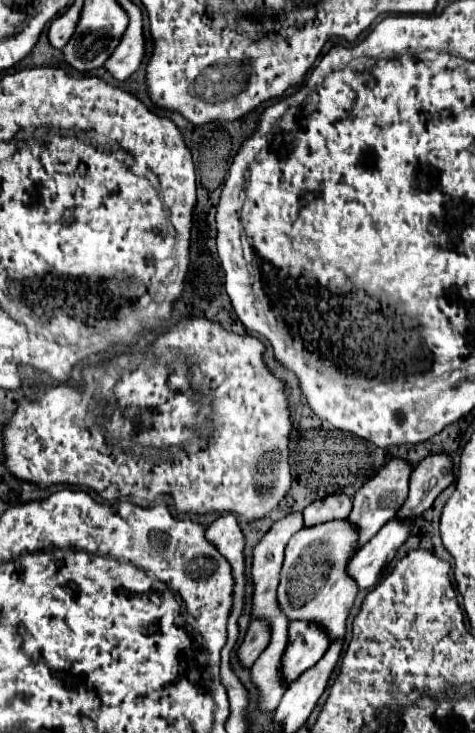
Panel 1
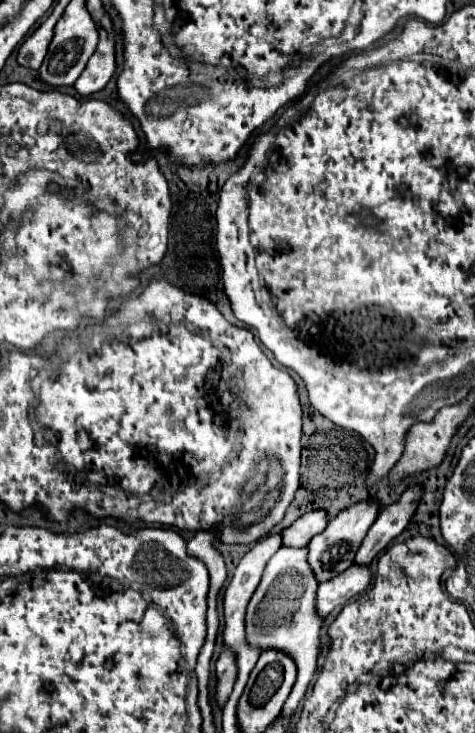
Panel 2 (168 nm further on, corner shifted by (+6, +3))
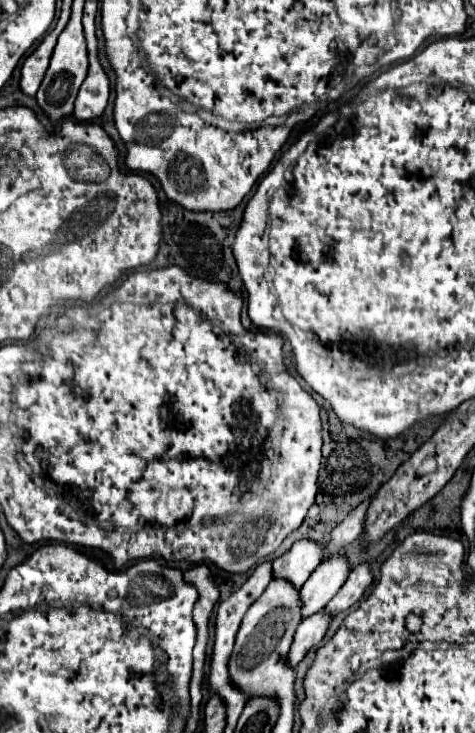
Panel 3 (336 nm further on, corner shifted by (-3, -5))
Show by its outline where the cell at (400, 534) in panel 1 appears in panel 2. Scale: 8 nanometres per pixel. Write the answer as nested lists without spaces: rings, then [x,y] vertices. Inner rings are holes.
[[[353,563],[349,569],[339,573],[337,577],[319,585],[317,591],[317,609],[323,617],[327,617],[335,607],[345,605],[349,599],[365,591],[371,583],[371,567],[361,567]]]

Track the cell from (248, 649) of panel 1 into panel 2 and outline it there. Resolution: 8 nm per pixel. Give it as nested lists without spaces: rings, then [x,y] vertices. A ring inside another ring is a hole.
[[[225,649],[219,655],[217,663],[215,663],[215,671],[217,671],[217,701],[219,701],[221,707],[227,701],[227,697],[231,695],[235,679],[237,679],[237,663],[235,663],[233,657],[235,655],[229,649]]]

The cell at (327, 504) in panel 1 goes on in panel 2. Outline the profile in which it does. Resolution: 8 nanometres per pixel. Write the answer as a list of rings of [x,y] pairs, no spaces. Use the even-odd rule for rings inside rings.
[[[315,509],[305,515],[301,515],[293,525],[283,529],[283,545],[291,547],[303,547],[309,543],[309,539],[317,533],[321,533],[327,527],[327,513],[325,509]]]

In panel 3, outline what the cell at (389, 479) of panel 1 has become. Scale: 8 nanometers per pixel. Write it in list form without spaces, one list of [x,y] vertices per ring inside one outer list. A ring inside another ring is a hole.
[[[328,557],[316,567],[300,591],[302,619],[326,607],[326,603],[338,593],[338,587],[342,587],[342,583],[348,579],[348,567],[346,557]]]

